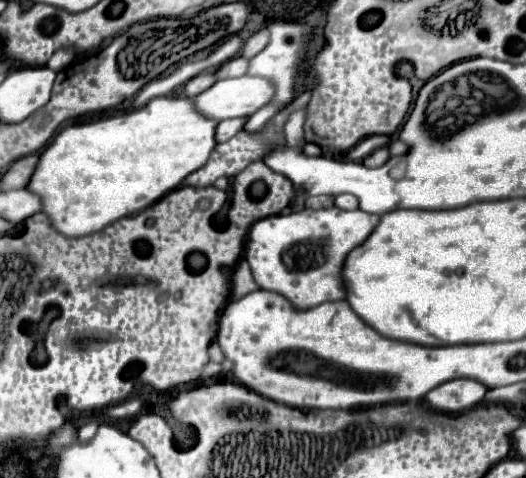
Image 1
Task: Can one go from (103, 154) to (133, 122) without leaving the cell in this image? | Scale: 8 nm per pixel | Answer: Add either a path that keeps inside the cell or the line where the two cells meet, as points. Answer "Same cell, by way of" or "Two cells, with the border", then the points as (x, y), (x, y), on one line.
Same cell, by way of (117, 138)

